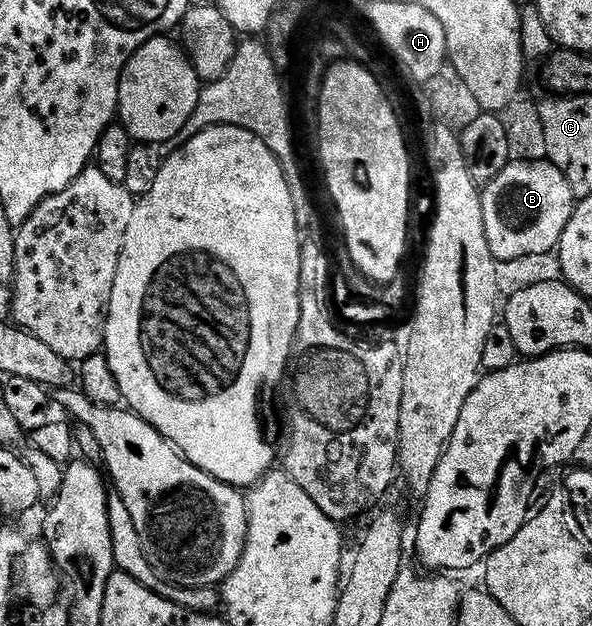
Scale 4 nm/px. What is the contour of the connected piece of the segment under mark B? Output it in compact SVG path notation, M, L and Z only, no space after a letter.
M513 160L481 190L483 228L487 244L498 263L517 262L536 254L549 254L561 245L561 237L573 215L575 199L565 173L548 160Z

